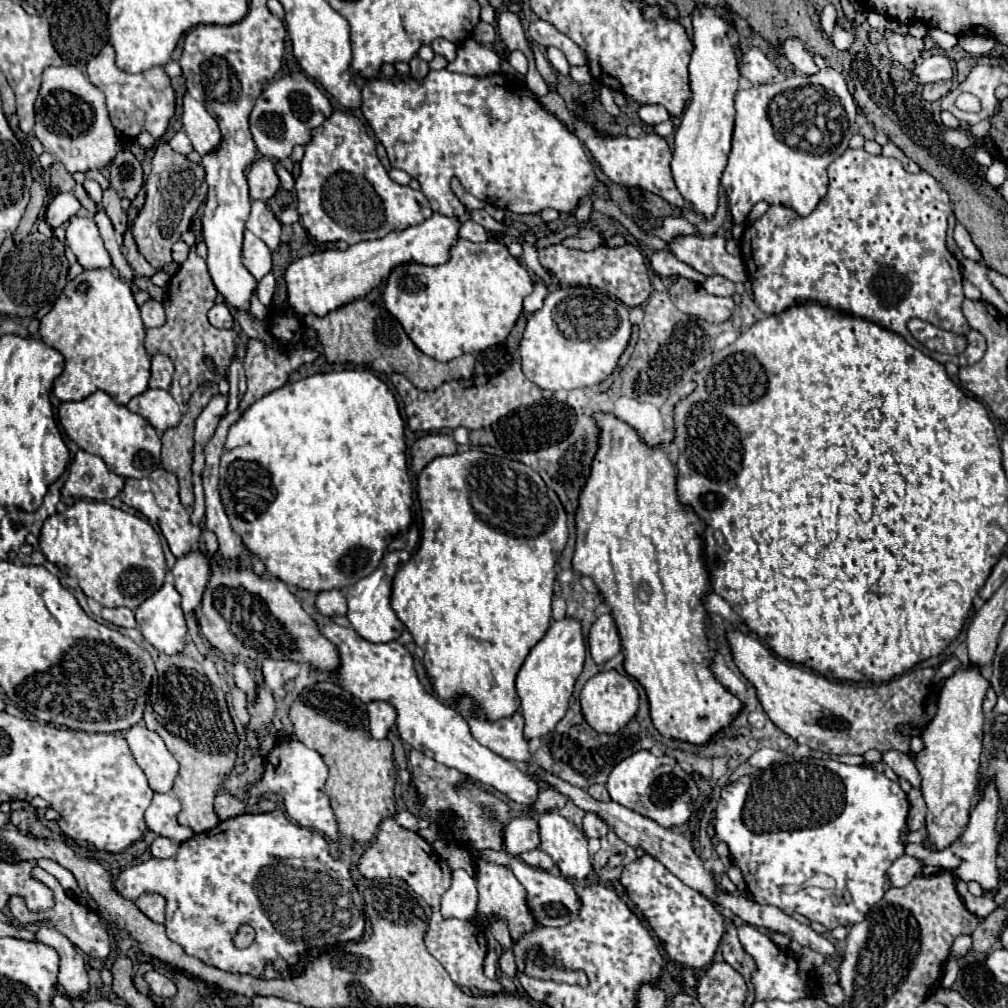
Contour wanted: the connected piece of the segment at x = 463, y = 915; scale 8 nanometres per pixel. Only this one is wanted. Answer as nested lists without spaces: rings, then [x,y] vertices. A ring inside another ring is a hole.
[[[465,869],[453,871],[451,887],[441,897],[441,915],[445,919],[473,919],[477,907],[475,879]]]

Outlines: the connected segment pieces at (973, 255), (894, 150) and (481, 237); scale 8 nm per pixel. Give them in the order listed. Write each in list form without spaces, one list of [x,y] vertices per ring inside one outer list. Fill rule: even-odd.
[[[957,223],[957,227],[955,227],[955,241],[957,241],[959,249],[963,251],[963,255],[965,255],[967,259],[977,261],[977,263],[983,263],[981,251],[979,251],[979,249],[977,249],[977,245],[971,241],[971,237],[969,237],[967,229],[965,229],[963,225],[959,225],[959,223]]]
[[[887,143],[887,145],[883,147],[883,155],[885,155],[885,157],[895,157],[895,159],[899,159],[905,169],[907,169],[909,163],[911,163],[911,161],[905,157],[905,153],[903,153],[897,145],[893,145],[893,143]]]
[[[465,221],[463,227],[461,227],[461,231],[459,231],[459,235],[463,239],[473,241],[473,243],[485,243],[485,241],[489,241],[489,233],[479,223],[475,223],[475,221]]]

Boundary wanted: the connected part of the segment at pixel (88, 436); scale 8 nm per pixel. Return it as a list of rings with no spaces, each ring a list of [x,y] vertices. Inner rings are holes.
[[[97,391],[81,401],[61,403],[59,421],[69,439],[73,439],[83,451],[101,457],[105,465],[121,477],[143,479],[161,467],[161,439],[155,427],[151,427],[145,417],[117,405],[103,391]]]

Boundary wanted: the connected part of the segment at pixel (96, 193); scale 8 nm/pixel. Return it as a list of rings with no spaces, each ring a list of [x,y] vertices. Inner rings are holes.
[[[85,179],[83,187],[85,187],[87,195],[89,195],[95,203],[101,203],[101,193],[103,193],[103,189],[101,189],[101,185],[99,185],[97,181],[93,181],[93,179]]]

